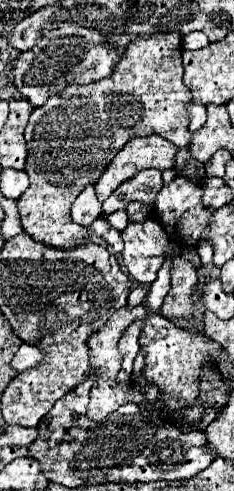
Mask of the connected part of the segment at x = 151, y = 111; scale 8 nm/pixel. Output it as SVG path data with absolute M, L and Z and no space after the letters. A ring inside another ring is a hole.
M158 34L152 38L142 38L138 42L134 40L132 44L128 44L128 50L124 58L116 64L112 76L98 80L90 86L70 86L60 94L50 96L44 106L34 108L34 112L30 114L30 122L24 130L28 144L28 160L24 170L30 176L30 188L18 198L24 232L54 248L70 248L74 244L80 244L90 234L88 228L72 222L70 206L84 190L84 186L94 184L102 176L104 168L130 138L158 134L176 144L178 148L186 148L190 144L192 136L188 132L188 104L192 102L192 92L182 80L184 70L180 54L182 38L178 34Z

